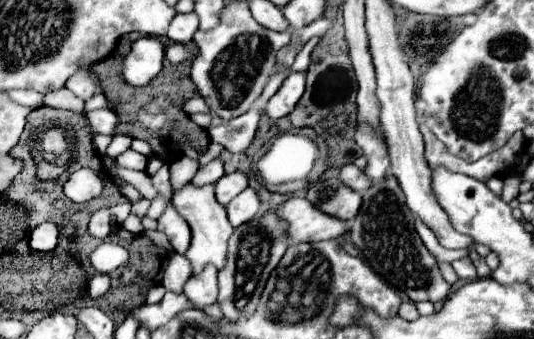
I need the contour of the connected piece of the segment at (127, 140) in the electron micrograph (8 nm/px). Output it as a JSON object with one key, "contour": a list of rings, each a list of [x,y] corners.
{"contour":[[[113,135],[113,141],[107,147],[107,155],[111,157],[119,157],[123,151],[127,151],[131,145],[131,137],[129,135]]]}

